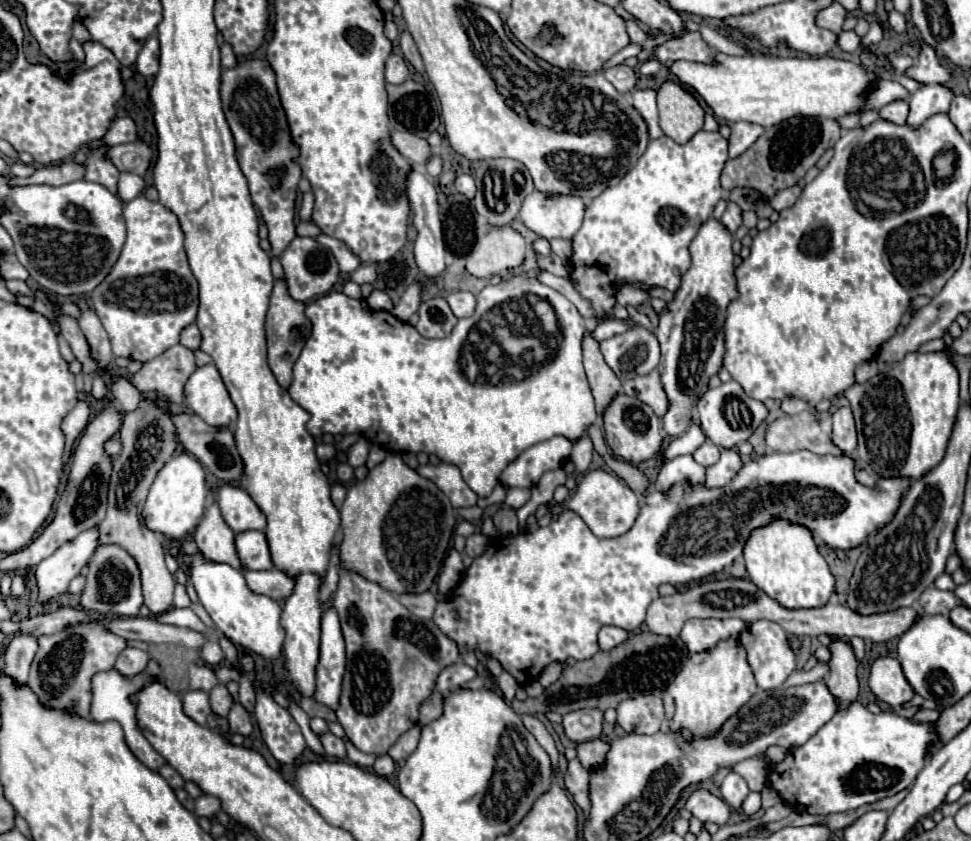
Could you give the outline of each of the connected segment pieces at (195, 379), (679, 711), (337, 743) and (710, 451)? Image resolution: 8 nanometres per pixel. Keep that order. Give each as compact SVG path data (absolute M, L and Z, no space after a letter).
M210 363L198 367L184 387L186 403L208 425L232 425L236 421L236 407L222 383L218 369Z
M730 635L726 639L720 639L716 647L694 653L686 661L686 665L682 667L678 677L664 691L664 709L666 709L666 717L670 721L670 729L678 731L682 727L688 727L694 733L694 737L706 737L706 733L714 733L714 729L718 729L718 725L722 725L722 721L726 721L726 717L732 717L754 693L756 693L756 681L754 681L748 661L746 661L746 651L744 651L738 635Z
M330 731L322 733L320 735L320 741L324 745L324 751L330 755L330 757L338 757L338 759L346 759L346 745L340 737L332 735Z
M704 441L704 443L692 453L692 457L694 457L700 465L704 465L704 467L714 465L714 461L718 461L718 457L720 457L720 447L716 447L712 441Z

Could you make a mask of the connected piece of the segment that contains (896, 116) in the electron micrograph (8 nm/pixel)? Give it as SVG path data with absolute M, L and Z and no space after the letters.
M892 101L888 105L884 105L880 109L880 117L886 119L886 121L892 121L896 125L904 125L906 123L906 117L908 117L908 101Z

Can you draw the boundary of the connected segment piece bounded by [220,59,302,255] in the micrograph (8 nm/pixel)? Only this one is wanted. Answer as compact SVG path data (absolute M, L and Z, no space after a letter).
M244 59L232 69L222 69L220 99L236 141L240 169L248 179L252 201L268 227L272 253L280 255L282 249L286 249L286 245L296 237L294 213L302 169L296 161L300 147L292 139L290 125L276 89L276 75L270 63L266 59Z

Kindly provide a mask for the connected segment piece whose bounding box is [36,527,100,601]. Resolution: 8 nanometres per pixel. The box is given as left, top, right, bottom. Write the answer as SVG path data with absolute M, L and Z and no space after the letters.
M96 527L86 529L76 539L62 545L46 561L40 561L40 565L36 567L40 601L48 601L56 595L66 593L68 583L80 573L80 569L96 551L98 537L100 533Z

